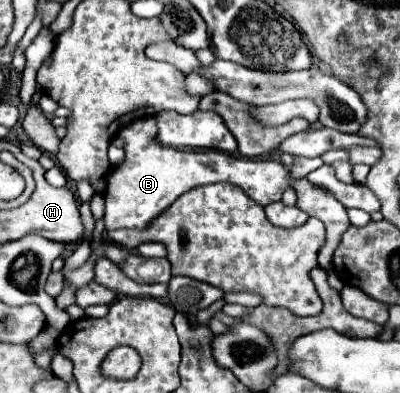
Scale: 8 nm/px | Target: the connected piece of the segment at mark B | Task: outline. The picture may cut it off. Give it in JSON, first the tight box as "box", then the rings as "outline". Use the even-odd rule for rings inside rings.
{"box":[105,119,295,229],"outline":[[[139,119],[125,129],[119,131],[125,139],[125,161],[109,179],[105,191],[105,229],[121,229],[121,227],[147,227],[151,219],[155,219],[163,209],[167,209],[179,195],[185,191],[227,181],[239,185],[253,201],[259,205],[269,205],[273,201],[281,201],[281,195],[293,187],[295,179],[287,171],[285,165],[277,161],[251,161],[251,159],[237,159],[233,155],[221,151],[181,151],[175,147],[161,145],[155,139],[155,119]]]}

